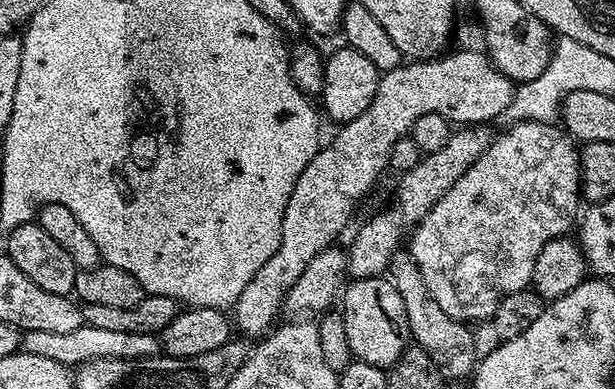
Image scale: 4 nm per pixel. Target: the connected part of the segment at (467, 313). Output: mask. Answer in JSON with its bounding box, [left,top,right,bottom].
[407,121,583,323]

